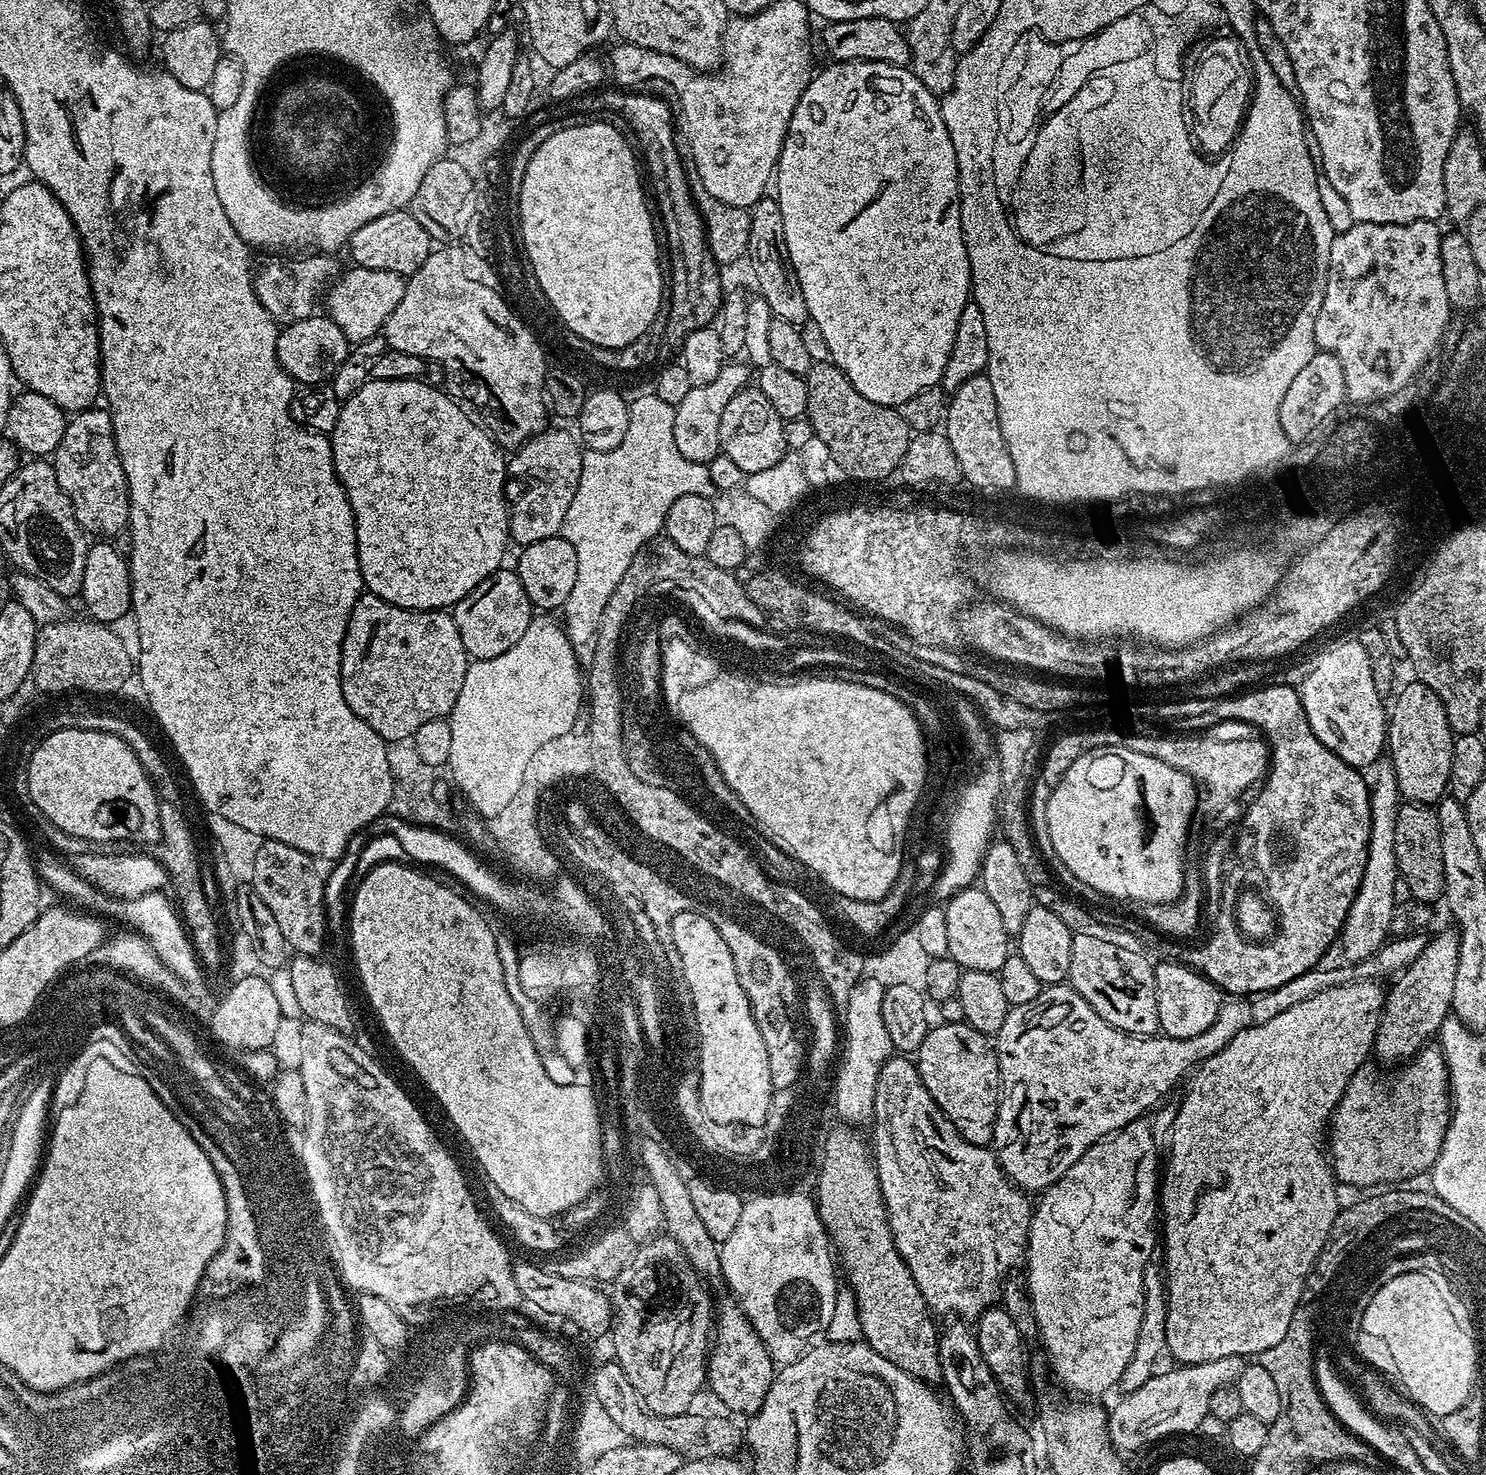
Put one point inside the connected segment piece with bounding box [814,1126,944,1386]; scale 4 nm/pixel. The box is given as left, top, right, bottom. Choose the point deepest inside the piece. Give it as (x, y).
(895, 1320)

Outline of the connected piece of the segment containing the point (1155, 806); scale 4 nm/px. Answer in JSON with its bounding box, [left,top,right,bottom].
[1044,746,1198,904]

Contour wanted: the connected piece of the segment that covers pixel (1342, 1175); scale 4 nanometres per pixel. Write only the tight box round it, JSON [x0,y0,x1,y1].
[1326,1046,1452,1188]

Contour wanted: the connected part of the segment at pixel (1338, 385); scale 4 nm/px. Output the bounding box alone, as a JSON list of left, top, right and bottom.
[1278,351,1346,442]

